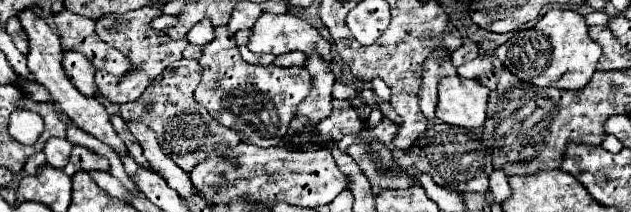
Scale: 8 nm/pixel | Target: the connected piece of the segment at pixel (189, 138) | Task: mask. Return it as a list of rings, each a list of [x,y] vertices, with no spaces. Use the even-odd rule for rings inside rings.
[[[178,60],[176,62],[176,70],[174,68],[166,68],[142,94],[142,108],[152,102],[154,108],[150,112],[142,112],[144,114],[144,124],[156,132],[160,148],[164,154],[168,154],[184,172],[192,172],[192,168],[200,162],[204,162],[210,154],[215,152],[223,152],[238,146],[242,140],[240,136],[218,124],[192,96],[194,88],[198,86],[202,78],[202,68],[198,64],[198,60]]]

